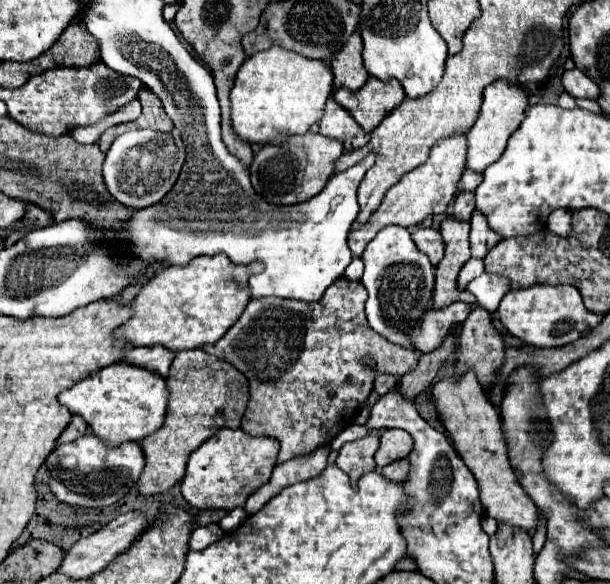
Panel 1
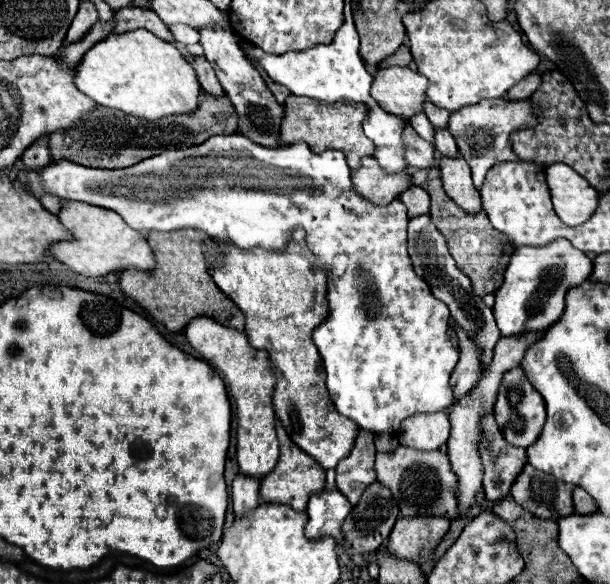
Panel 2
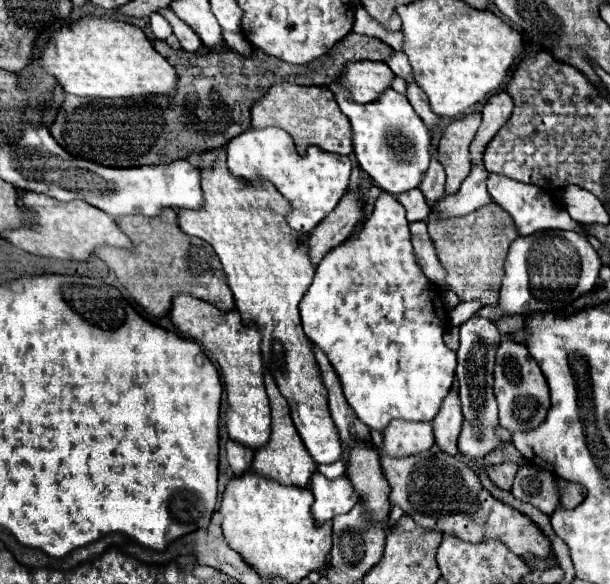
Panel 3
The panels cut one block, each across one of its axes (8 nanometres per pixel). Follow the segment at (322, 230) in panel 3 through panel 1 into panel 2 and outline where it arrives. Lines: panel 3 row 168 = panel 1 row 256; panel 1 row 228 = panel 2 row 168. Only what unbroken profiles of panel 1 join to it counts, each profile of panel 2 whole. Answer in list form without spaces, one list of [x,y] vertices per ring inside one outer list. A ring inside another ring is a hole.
[[[372,156],[362,158],[360,168],[352,170],[350,176],[356,194],[378,206],[390,204],[392,200],[398,198],[400,192],[404,192],[410,186],[408,172],[384,174],[384,170],[378,166],[378,162]]]

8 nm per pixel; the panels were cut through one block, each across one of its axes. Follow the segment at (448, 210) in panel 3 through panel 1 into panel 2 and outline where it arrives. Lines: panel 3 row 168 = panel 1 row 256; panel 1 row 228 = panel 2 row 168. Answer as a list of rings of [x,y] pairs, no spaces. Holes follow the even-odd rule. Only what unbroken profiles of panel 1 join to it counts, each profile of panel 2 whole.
[[[504,98],[492,100],[492,102],[480,102],[480,106],[464,106],[464,110],[458,110],[456,114],[450,116],[448,128],[452,130],[460,152],[464,154],[466,162],[472,168],[472,174],[474,174],[472,180],[478,190],[492,166],[496,166],[498,162],[518,162],[510,146],[510,134],[520,128],[536,126],[536,122],[538,122],[536,110],[528,100],[508,102]]]

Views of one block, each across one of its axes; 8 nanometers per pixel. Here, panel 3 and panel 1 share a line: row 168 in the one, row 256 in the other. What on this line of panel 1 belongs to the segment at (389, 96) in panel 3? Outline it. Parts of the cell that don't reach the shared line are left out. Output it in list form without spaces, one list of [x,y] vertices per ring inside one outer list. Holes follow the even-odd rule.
[[[386,226],[380,230],[366,246],[362,260],[366,264],[362,284],[368,290],[366,316],[370,326],[386,340],[412,350],[408,346],[408,328],[416,326],[418,318],[428,310],[428,300],[432,300],[434,290],[434,266],[402,226]]]

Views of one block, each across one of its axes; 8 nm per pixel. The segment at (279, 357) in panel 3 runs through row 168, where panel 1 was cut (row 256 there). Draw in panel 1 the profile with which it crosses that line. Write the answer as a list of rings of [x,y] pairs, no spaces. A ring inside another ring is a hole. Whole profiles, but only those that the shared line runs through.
[[[214,254],[214,256],[198,256],[188,266],[170,266],[156,274],[148,284],[142,286],[140,294],[132,302],[134,316],[124,322],[116,330],[116,338],[126,338],[134,342],[136,346],[156,346],[162,344],[164,348],[172,352],[192,350],[200,348],[202,344],[214,344],[220,336],[226,334],[226,330],[240,318],[246,304],[250,302],[250,290],[248,290],[248,278],[254,272],[262,272],[262,262],[252,262],[248,266],[244,264],[232,264],[226,254]]]

